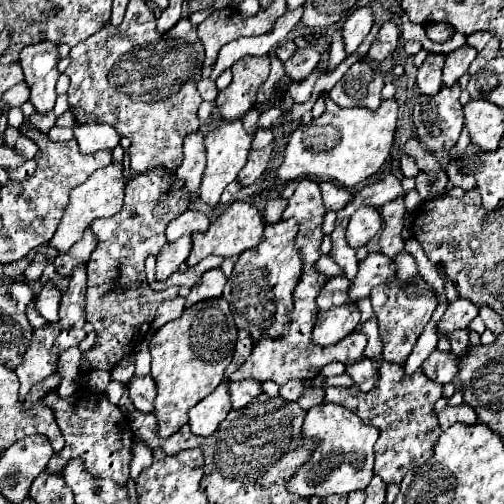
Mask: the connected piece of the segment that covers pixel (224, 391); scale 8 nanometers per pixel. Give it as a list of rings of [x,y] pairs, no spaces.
[[[225,380],[225,384],[221,382],[221,388],[217,388],[217,392],[209,394],[205,400],[201,400],[189,410],[191,432],[197,436],[211,436],[229,412],[231,412],[231,396],[229,382]]]

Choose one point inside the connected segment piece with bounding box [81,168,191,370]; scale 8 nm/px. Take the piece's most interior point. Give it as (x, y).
(120, 305)

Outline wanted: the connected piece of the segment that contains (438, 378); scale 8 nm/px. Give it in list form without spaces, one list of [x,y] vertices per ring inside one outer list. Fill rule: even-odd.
[[[435,350],[423,362],[423,372],[435,382],[447,384],[457,376],[457,356],[453,352]]]

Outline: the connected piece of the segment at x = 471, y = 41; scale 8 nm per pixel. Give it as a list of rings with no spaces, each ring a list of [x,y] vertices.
[[[475,32],[475,34],[467,36],[467,44],[473,46],[475,50],[483,50],[489,40],[491,40],[491,34],[489,32]]]

